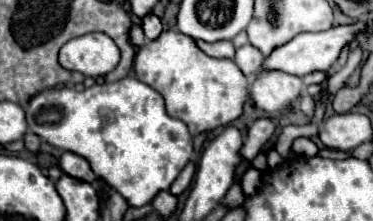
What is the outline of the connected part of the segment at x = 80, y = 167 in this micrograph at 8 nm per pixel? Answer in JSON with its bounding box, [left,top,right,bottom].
[59,151,97,183]

